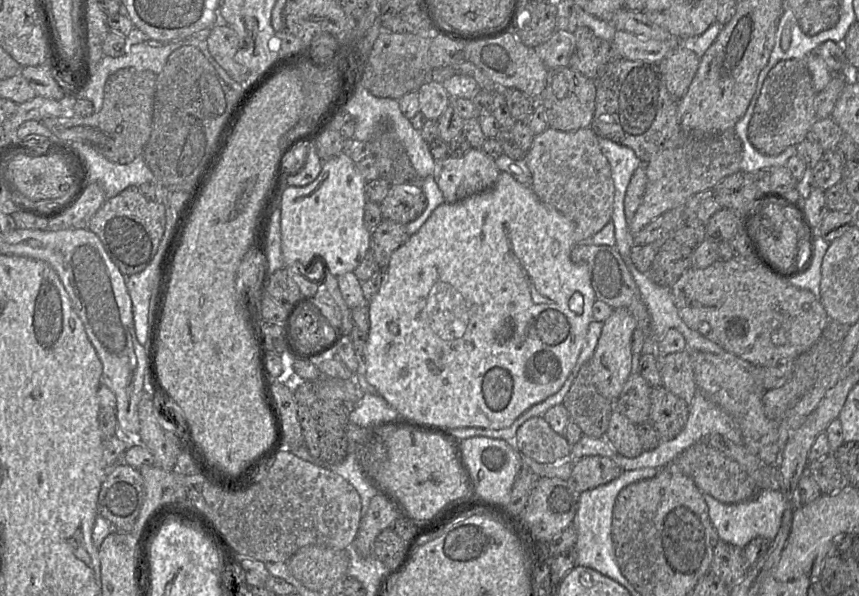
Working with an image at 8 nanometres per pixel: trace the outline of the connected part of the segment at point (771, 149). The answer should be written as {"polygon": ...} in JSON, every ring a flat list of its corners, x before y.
{"polygon":[[782,60,767,74,753,116,748,127,748,137,762,154,777,156,789,146,796,146,809,133,817,119,814,101,817,92,804,60]]}

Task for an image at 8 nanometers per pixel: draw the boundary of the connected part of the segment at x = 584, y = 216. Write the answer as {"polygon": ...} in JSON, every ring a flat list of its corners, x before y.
{"polygon":[[548,127,534,136,524,161,531,172,531,188,536,196,572,222,575,243,590,238,610,222,614,182,609,162,603,155,598,136,591,127,576,131,558,131]]}

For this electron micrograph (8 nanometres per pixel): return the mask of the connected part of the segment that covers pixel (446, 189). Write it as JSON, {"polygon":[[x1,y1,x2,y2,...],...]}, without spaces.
{"polygon":[[471,147,461,157,435,160,433,177,445,202,453,203,491,188,500,170,495,159,481,148]]}

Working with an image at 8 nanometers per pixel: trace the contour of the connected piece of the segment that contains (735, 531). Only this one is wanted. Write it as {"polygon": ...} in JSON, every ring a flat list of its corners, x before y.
{"polygon":[[760,490,753,499,735,504,722,503,708,494,703,494,703,498,708,508,710,522,719,539,739,548,744,548,751,541,761,538,770,543,781,527,785,510,791,506,791,502,780,490]]}

